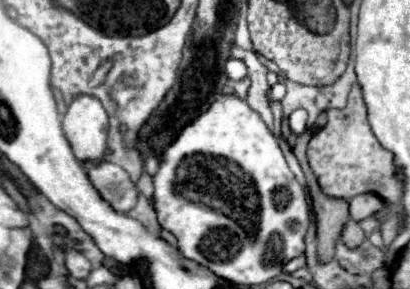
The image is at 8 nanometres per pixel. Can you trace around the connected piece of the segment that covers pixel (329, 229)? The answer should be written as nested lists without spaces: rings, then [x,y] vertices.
[[[303,168],[303,172],[305,172],[307,184],[311,188],[313,206],[315,206],[315,214],[317,214],[317,240],[319,240],[317,254],[319,254],[321,262],[329,262],[335,254],[335,244],[341,236],[341,230],[343,230],[345,222],[349,220],[349,200],[327,196],[319,188],[313,170]]]

